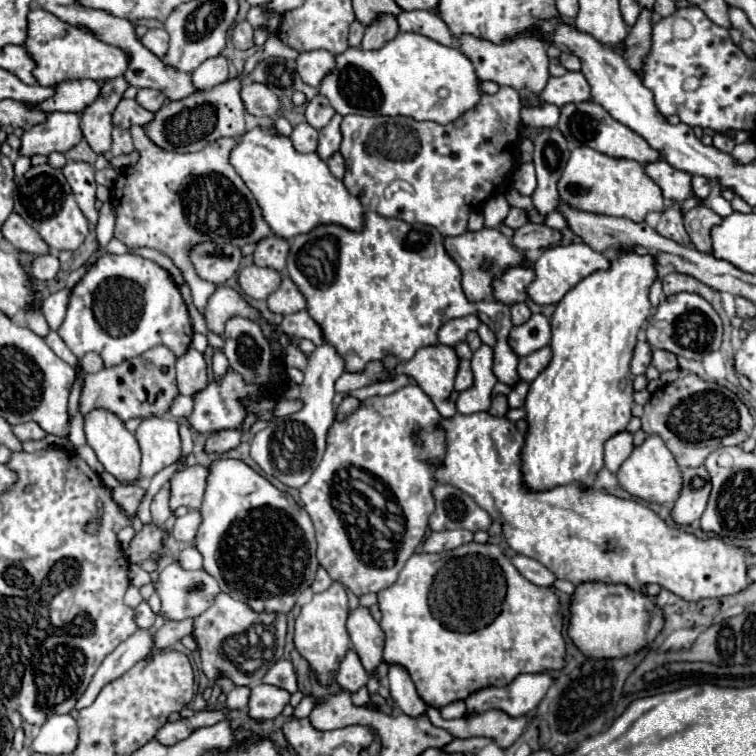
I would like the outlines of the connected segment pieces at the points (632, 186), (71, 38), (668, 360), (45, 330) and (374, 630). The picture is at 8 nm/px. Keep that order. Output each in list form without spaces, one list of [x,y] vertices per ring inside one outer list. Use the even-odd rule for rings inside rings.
[[[575,148],[557,182],[559,198],[573,208],[601,216],[625,216],[627,220],[645,220],[649,212],[663,212],[665,198],[661,188],[645,174],[645,168],[633,160],[609,158],[593,148]]]
[[[41,8],[31,10],[27,20],[29,20],[29,36],[25,48],[37,62],[33,76],[41,86],[57,86],[65,80],[79,80],[79,78],[105,82],[123,76],[125,68],[129,68],[129,56],[125,56],[121,48],[113,48],[113,44],[97,40],[97,36],[93,36],[93,32],[85,32],[85,28],[77,28],[69,22],[63,22],[51,12],[45,12]]]
[[[653,350],[651,364],[653,364],[659,372],[675,370],[675,368],[677,368],[677,356],[671,354],[671,352],[667,352],[667,350]]]
[[[27,312],[27,326],[29,326],[37,336],[41,336],[41,338],[45,338],[45,336],[51,332],[51,328],[47,326],[47,322],[45,322],[45,318],[43,318],[41,312]]]
[[[357,608],[347,618],[347,632],[351,636],[353,650],[361,658],[363,668],[369,674],[375,674],[377,666],[383,662],[383,630],[381,626],[371,618],[367,608]]]

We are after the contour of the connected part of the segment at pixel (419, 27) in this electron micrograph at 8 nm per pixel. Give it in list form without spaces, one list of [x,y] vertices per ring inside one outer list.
[[[413,10],[413,12],[401,12],[397,16],[399,22],[399,30],[401,32],[413,32],[413,34],[421,34],[427,36],[443,46],[453,46],[455,40],[449,32],[449,28],[445,26],[445,22],[433,14],[433,12],[425,12],[425,10]]]

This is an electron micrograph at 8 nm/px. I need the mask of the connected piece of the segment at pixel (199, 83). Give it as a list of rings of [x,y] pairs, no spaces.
[[[215,56],[215,58],[209,58],[205,60],[193,74],[193,84],[197,88],[213,88],[221,82],[225,82],[229,78],[229,68],[227,68],[227,60],[223,56]]]

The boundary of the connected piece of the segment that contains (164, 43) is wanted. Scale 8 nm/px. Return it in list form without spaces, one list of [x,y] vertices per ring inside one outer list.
[[[151,28],[141,38],[141,44],[145,44],[145,48],[149,48],[155,56],[163,58],[167,48],[169,48],[169,34],[165,30],[161,30],[161,28]]]

